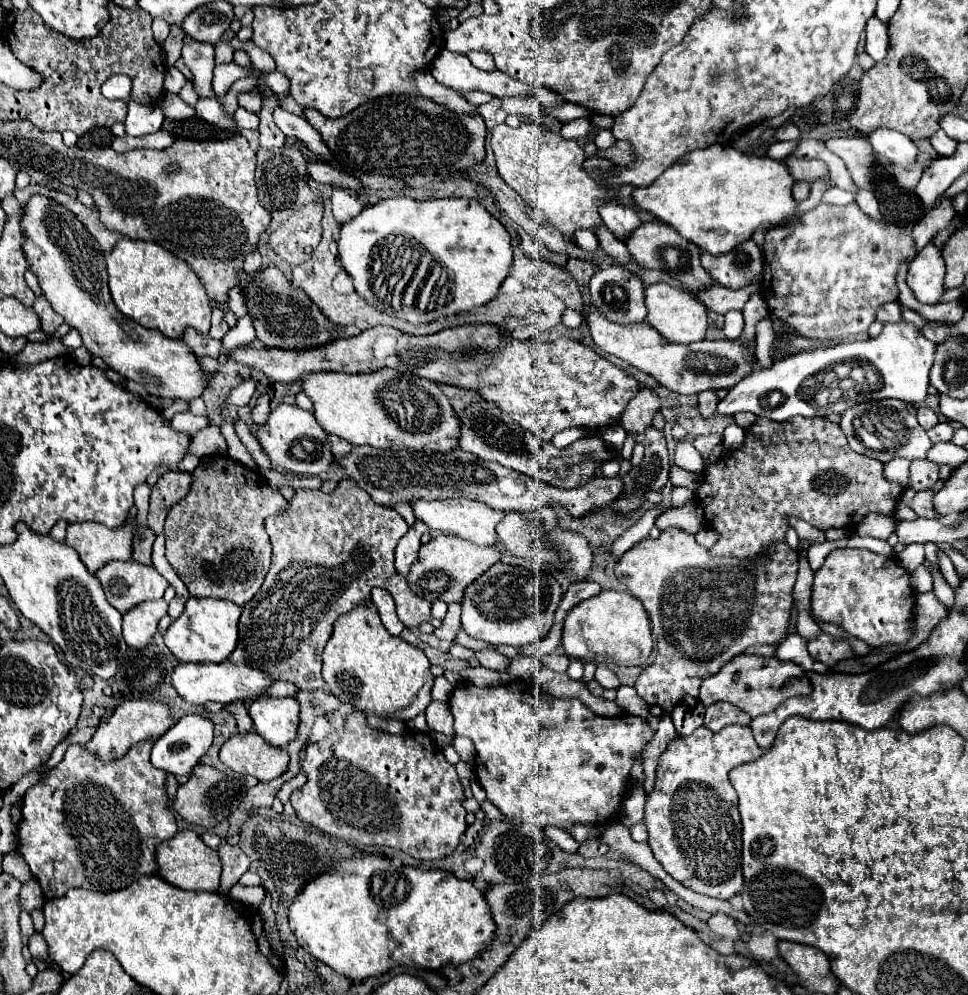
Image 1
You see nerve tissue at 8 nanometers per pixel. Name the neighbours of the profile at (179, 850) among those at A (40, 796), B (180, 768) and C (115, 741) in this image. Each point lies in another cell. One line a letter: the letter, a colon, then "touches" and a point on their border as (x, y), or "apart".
A: touches (156, 850)
B: apart
C: apart

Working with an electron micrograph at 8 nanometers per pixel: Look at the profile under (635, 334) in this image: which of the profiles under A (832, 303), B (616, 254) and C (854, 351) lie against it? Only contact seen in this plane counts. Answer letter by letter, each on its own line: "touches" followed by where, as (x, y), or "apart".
A: touches (764, 301)
B: apart
C: touches (744, 378)

